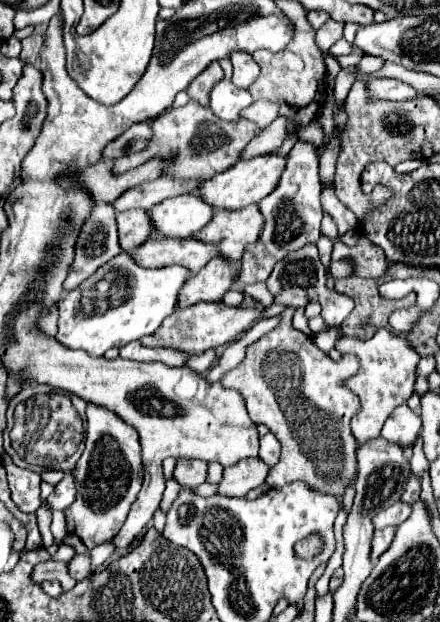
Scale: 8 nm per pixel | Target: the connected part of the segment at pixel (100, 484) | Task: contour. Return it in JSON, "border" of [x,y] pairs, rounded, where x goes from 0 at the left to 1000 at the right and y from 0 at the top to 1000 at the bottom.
{"border":[[[200,650],[195,675],[195,723],[168,752],[177,794],[173,807],[145,823],[159,859],[177,859],[205,884],[268,859],[320,788],[325,760],[314,752],[323,746],[316,701],[300,685],[218,650]]]}

